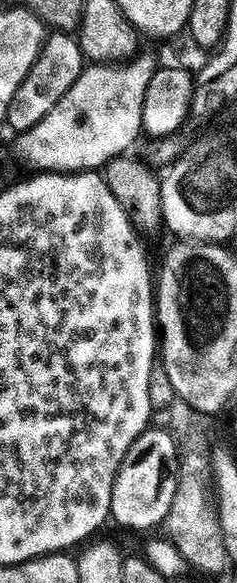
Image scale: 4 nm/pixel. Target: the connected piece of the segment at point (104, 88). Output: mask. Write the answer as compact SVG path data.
M144 54L124 64L90 65L51 116L34 130L29 130L16 139L18 156L23 161L30 162L37 172L83 174L100 171L116 158L128 155L132 151L129 149L136 144L137 137L142 137L145 102L155 83L153 73L156 75L159 70L156 60L151 55Z

